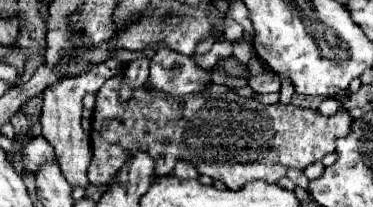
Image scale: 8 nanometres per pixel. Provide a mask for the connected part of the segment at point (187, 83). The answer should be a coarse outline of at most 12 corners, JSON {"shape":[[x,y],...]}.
{"shape":[[166,46],[152,56],[148,88],[204,92],[210,70]]}

